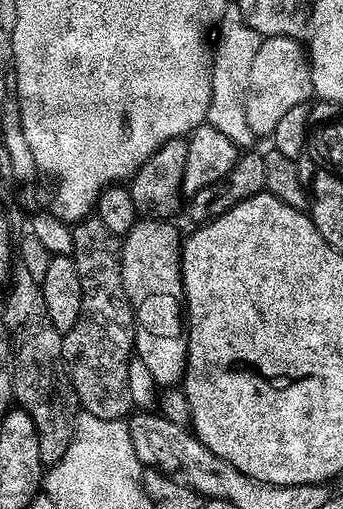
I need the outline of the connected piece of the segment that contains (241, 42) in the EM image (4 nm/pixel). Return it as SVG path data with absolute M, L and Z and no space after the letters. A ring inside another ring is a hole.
M226 17L221 20L222 28L219 31L217 28L216 42L212 47L212 66L210 68L212 93L210 94L206 122L216 129L220 129L220 133L224 133L224 137L228 137L228 141L235 143L239 149L246 149L253 144L250 142L255 142L256 139L252 129L248 127L248 113L244 113L246 94L248 93L248 77L252 70L252 60L260 50L263 36L258 35L256 29L243 23L241 18L230 18Z

